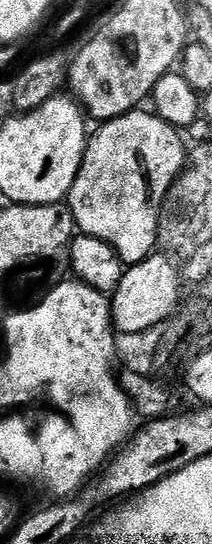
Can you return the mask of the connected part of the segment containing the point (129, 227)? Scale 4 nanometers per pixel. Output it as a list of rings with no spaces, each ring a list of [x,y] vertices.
[[[137,108],[120,118],[95,127],[84,149],[84,159],[78,168],[78,176],[70,188],[66,205],[72,211],[79,233],[89,234],[98,240],[106,240],[125,267],[137,266],[151,258],[160,236],[160,209],[168,189],[176,183],[186,165],[186,146],[180,139],[181,131],[166,124],[154,112]]]

